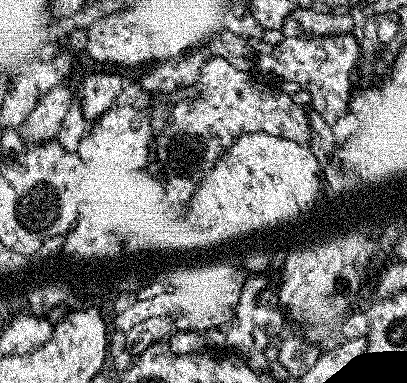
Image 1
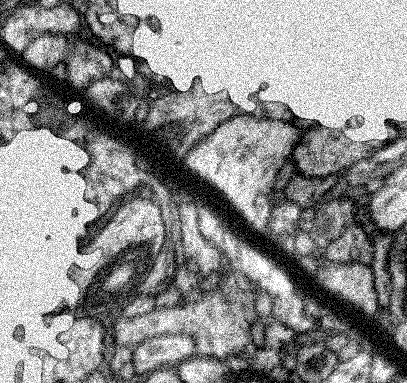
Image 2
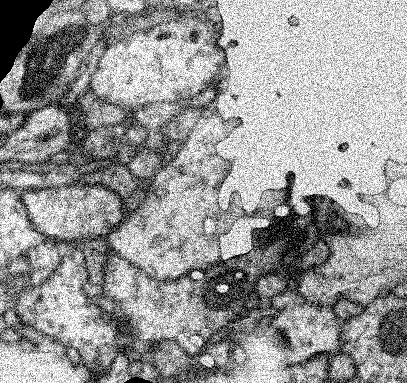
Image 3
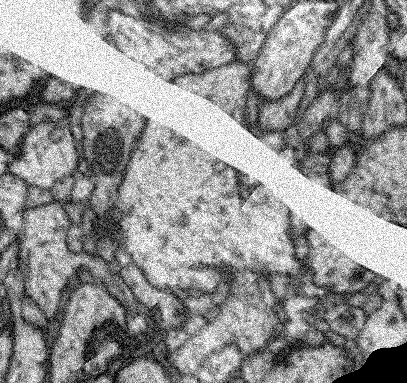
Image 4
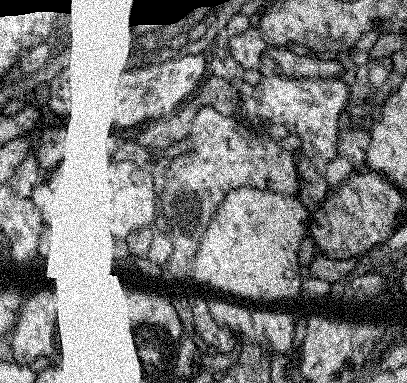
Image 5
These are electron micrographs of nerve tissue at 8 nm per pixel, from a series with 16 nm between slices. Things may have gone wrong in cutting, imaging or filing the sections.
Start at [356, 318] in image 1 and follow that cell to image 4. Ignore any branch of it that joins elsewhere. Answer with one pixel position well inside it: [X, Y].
[389, 289]

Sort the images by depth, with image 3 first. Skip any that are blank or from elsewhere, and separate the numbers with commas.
3, 2, 4, 5, 1

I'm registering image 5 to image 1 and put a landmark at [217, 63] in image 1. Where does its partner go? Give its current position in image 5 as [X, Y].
[205, 111]

